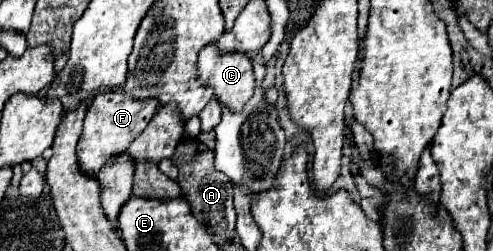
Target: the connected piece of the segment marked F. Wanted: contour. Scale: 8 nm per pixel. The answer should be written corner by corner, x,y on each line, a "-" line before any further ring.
122,88
98,94
98,98
94,98
92,106
88,108
88,114
84,118
84,132
78,142
78,162
82,172
88,176
98,176
100,168
106,162
128,150
132,140
148,126
156,110
158,110
156,102
130,98
130,94
126,94

